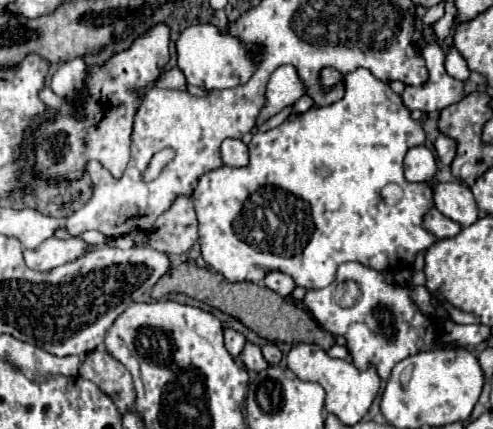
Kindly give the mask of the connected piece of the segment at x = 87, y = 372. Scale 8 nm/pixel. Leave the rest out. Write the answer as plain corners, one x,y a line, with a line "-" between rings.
106,351
88,353
80,367
80,375
94,381
116,403
120,413
124,413
126,409
134,409
136,393
132,387
132,377
128,369

